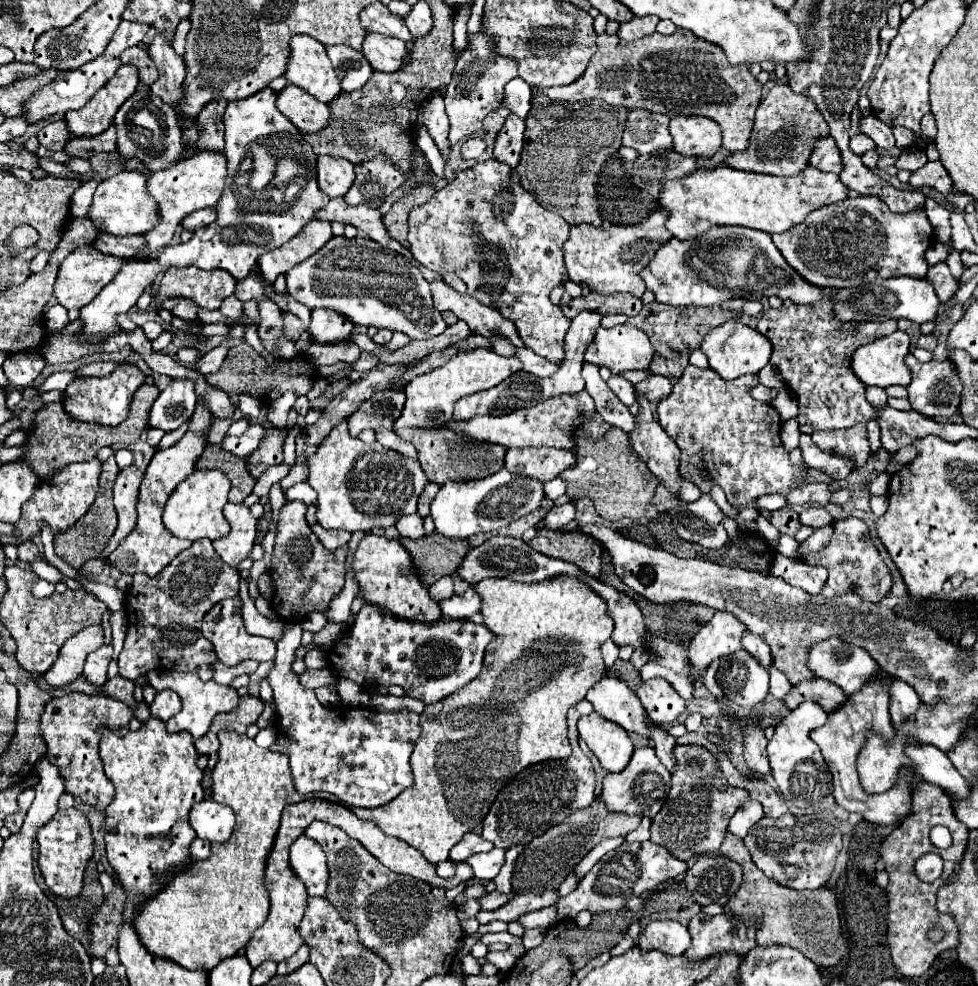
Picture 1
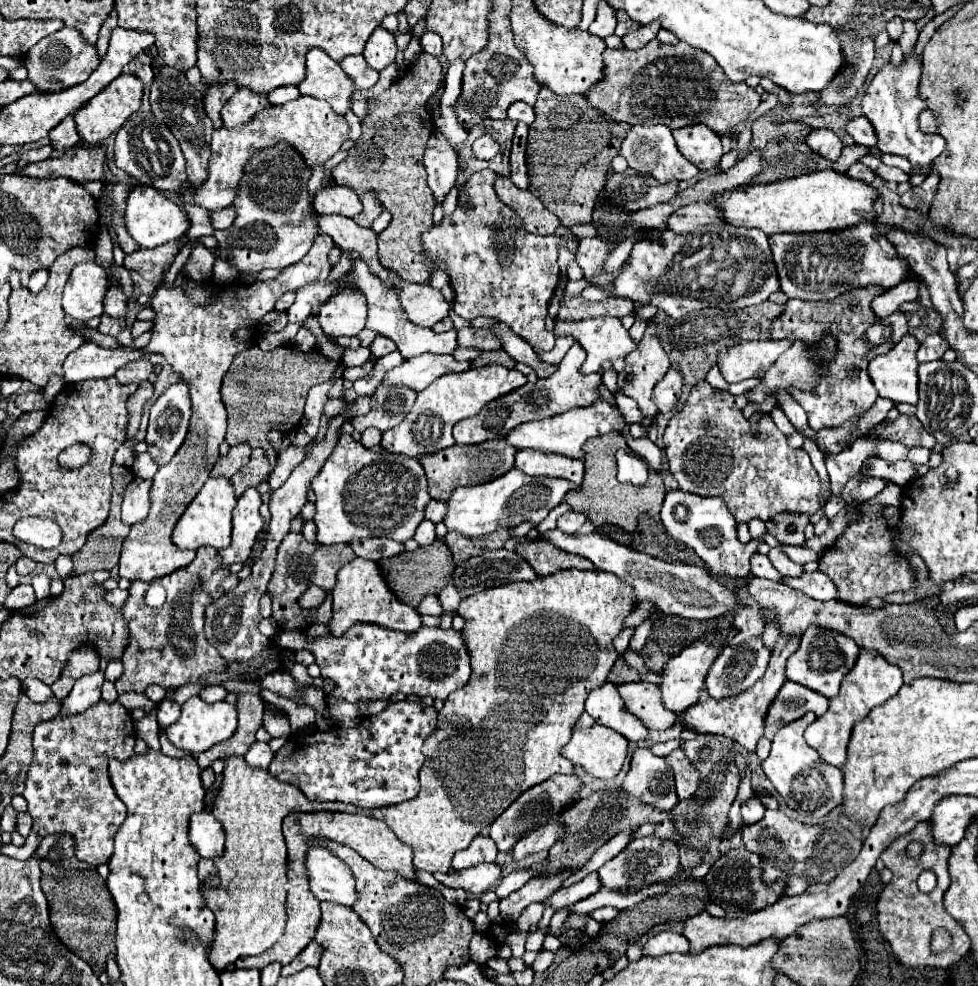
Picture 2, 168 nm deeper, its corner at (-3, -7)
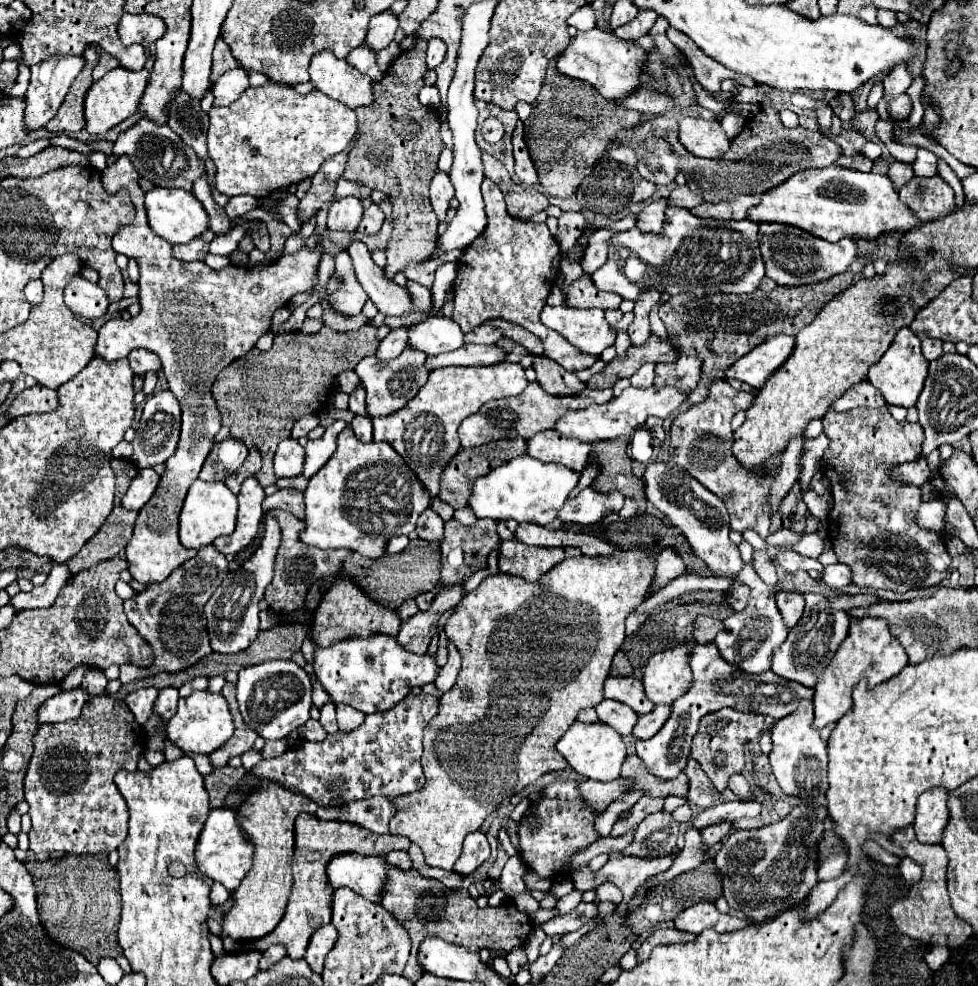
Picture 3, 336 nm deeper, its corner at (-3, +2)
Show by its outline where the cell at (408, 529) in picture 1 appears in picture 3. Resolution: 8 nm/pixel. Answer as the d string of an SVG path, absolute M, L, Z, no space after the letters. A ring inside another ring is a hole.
M429 507L417 519L417 529L415 531L421 539L431 541L431 543L439 543L441 537L443 537L443 519Z

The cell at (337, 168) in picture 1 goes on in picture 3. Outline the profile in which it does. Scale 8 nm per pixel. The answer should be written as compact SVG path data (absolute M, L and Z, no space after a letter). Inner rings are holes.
M343 197L329 207L327 227L335 231L355 231L363 217L363 203L359 197Z

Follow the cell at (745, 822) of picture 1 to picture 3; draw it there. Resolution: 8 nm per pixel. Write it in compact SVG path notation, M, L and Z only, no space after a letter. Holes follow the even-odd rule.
M739 775L739 777L731 777L731 779L729 779L729 789L731 789L739 799L743 799L743 801L747 801L747 799L753 797L751 787L749 787L749 783L745 781L743 775Z

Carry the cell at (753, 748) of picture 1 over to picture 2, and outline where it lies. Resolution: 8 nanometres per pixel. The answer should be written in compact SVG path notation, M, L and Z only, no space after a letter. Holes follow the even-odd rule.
M781 634L777 638L775 646L773 646L767 672L755 686L751 686L747 692L739 694L737 698L723 698L723 700L707 698L703 702L693 704L689 710L685 710L679 716L679 722L683 724L683 728L693 730L697 734L723 734L723 736L739 742L747 750L755 750L759 738L763 736L765 712L767 712L769 704L773 702L775 694L779 692L779 688L785 684L785 662L797 650L797 646L799 646L799 638L797 636L783 636Z

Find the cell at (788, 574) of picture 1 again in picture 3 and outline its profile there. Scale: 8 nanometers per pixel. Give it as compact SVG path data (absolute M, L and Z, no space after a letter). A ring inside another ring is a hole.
M835 563L835 565L827 565L825 571L823 571L823 577L821 581L833 589L843 589L851 583L851 573L849 573L849 567L847 565L841 565L841 563Z

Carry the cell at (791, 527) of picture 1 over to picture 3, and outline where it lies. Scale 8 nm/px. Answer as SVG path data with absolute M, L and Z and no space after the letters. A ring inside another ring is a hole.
M795 483L781 501L777 513L773 513L771 517L771 533L779 529L791 529L793 523L797 523L803 517L807 517L807 505L801 499L801 485Z

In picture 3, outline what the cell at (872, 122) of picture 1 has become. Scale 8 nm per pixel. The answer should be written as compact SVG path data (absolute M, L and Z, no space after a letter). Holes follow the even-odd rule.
M839 93L839 97L831 101L831 109L841 121L853 121L857 117L857 111L853 107L853 99L847 93Z

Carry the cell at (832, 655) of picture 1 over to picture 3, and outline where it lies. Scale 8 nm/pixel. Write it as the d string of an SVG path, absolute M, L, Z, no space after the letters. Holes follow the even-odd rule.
M805 593L805 611L801 621L789 631L787 641L777 647L777 653L773 655L771 671L787 677L789 681L797 681L807 687L815 687L819 683L819 677L823 675L825 667L849 635L849 615L845 611L833 609L823 597L817 593Z

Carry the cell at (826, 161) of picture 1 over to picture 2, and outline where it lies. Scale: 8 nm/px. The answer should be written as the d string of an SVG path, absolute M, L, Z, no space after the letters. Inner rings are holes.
M819 128L819 130L811 130L811 134L807 136L807 144L813 152L821 154L827 160L837 160L843 144L839 140L839 136L827 128Z

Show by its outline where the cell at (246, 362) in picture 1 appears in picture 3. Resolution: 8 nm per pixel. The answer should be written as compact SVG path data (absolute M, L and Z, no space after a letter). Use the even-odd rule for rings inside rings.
M327 325L315 335L301 331L275 335L269 351L253 347L245 357L227 365L213 383L213 397L221 409L223 425L231 429L231 437L243 441L249 449L257 447L263 455L263 467L255 475L261 487L277 481L273 473L273 455L285 437L291 435L291 427L299 417L317 413L323 403L325 391L335 383L341 371L353 369L363 357L375 355L377 341L371 325L353 333L335 333Z

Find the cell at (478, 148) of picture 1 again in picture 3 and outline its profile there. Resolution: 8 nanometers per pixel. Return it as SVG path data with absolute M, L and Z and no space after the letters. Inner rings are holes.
M493 117L485 119L481 131L483 131L483 139L487 143L497 143L497 141L503 139L503 125L501 125L499 119L493 119Z

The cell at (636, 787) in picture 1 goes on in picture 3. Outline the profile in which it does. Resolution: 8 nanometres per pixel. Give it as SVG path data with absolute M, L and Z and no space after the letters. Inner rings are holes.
M713 643L695 645L689 665L693 669L693 685L685 695L681 695L673 703L673 717L669 717L669 721L663 725L663 729L655 737L635 743L637 757L643 761L647 771L665 781L675 779L683 771L685 761L689 757L691 739L697 733L697 725L703 715L719 711L721 707L733 707L745 713L769 715L777 721L793 713L801 699L813 699L811 687L787 681L785 677L777 677L771 671L761 675L749 675L749 673L741 673L739 669L733 669L729 663L721 659Z

